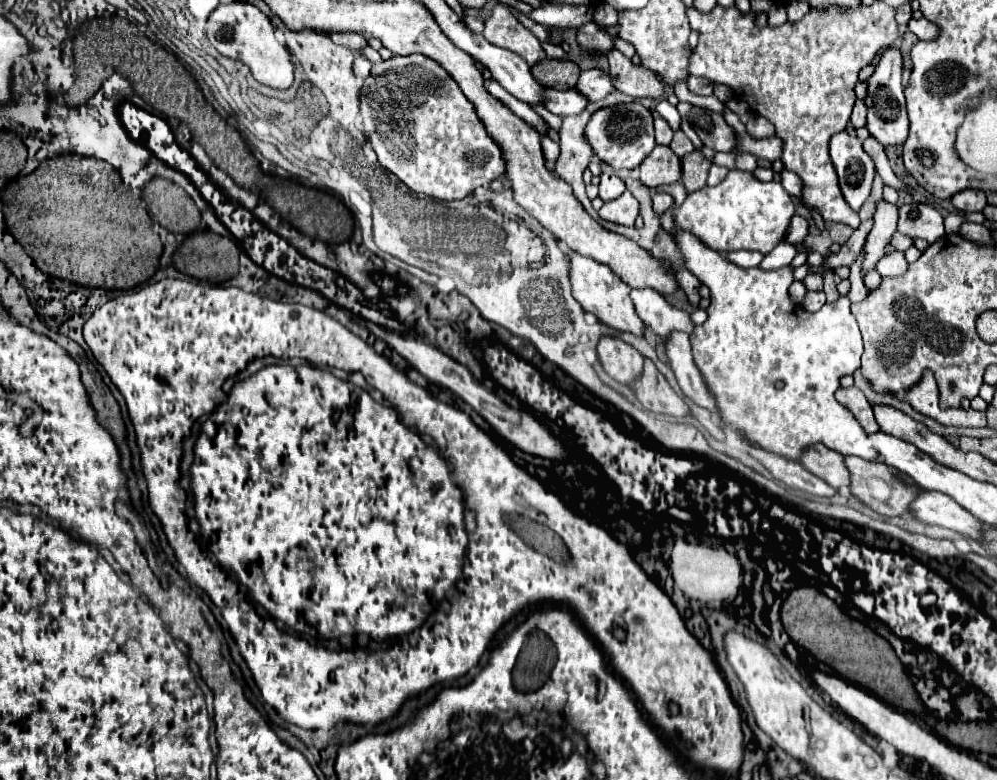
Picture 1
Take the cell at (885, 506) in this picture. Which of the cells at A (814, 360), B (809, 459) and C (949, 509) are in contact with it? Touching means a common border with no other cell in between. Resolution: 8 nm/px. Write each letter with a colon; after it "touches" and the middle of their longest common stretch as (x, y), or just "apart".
A: touches (862, 458)
B: touches (849, 472)
C: touches (914, 498)

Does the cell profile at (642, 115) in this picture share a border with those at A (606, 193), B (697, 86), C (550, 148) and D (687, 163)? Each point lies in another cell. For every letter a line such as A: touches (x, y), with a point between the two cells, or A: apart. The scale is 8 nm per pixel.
A: touches (613, 169)
B: apart
C: apart
D: apart

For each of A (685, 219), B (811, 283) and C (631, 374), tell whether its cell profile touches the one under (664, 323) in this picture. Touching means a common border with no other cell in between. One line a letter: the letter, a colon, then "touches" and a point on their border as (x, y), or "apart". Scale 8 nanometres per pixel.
A: apart
B: apart
C: apart

